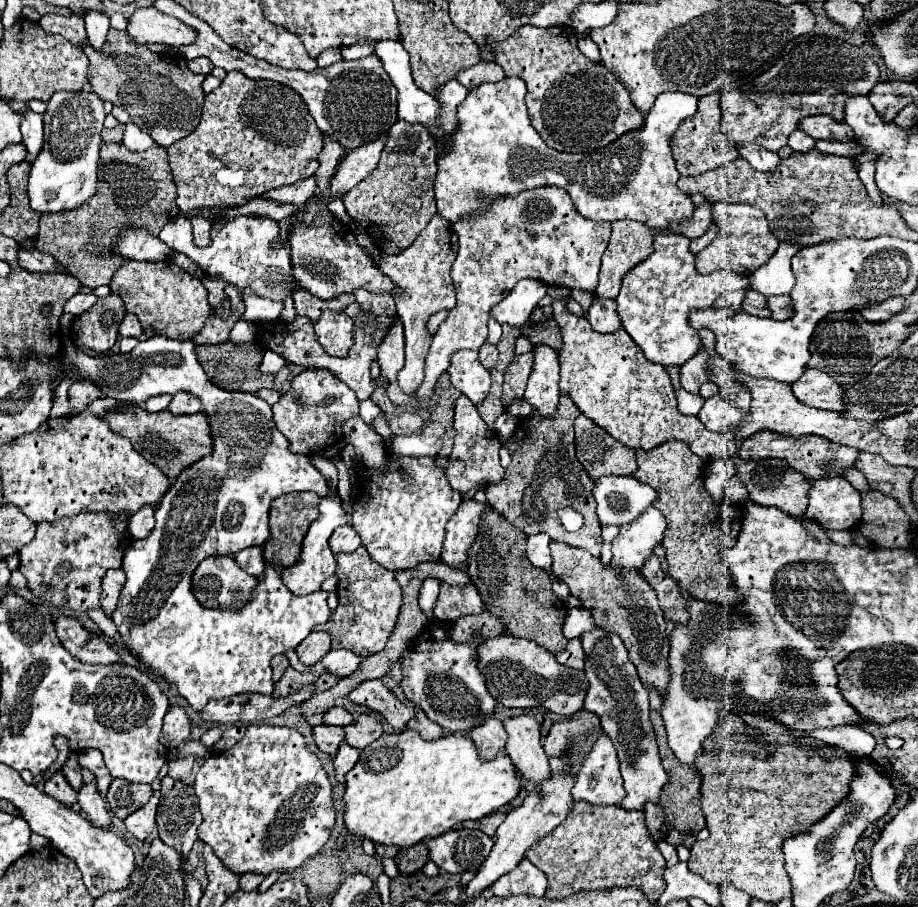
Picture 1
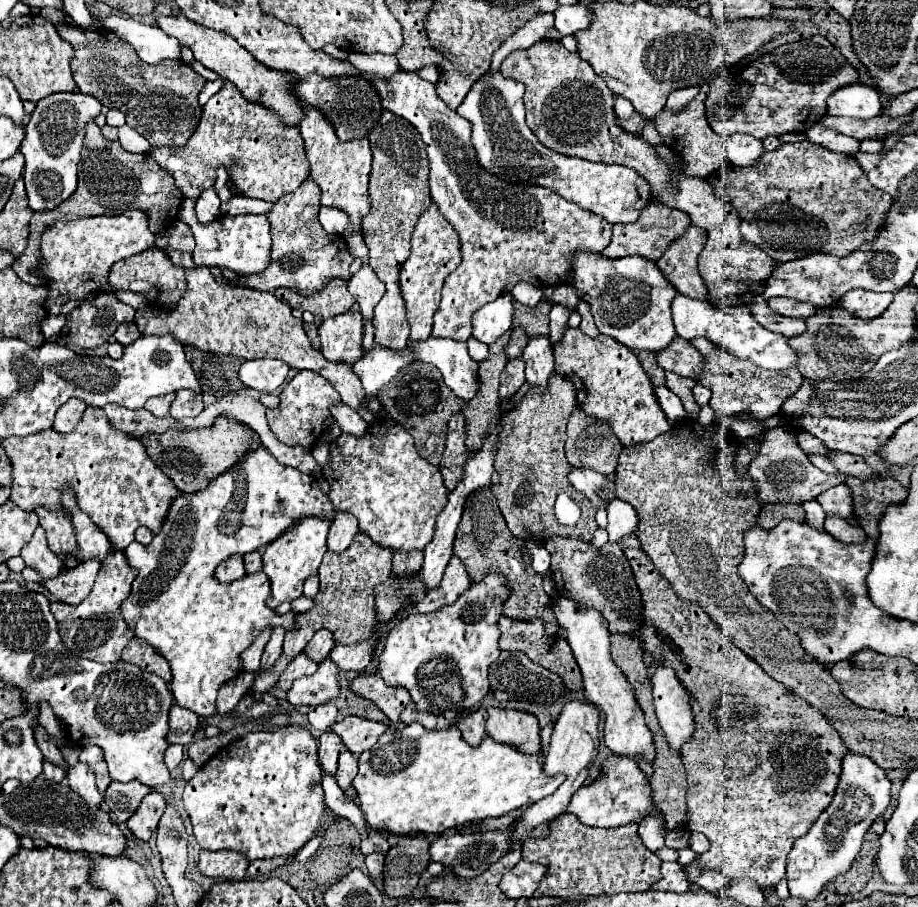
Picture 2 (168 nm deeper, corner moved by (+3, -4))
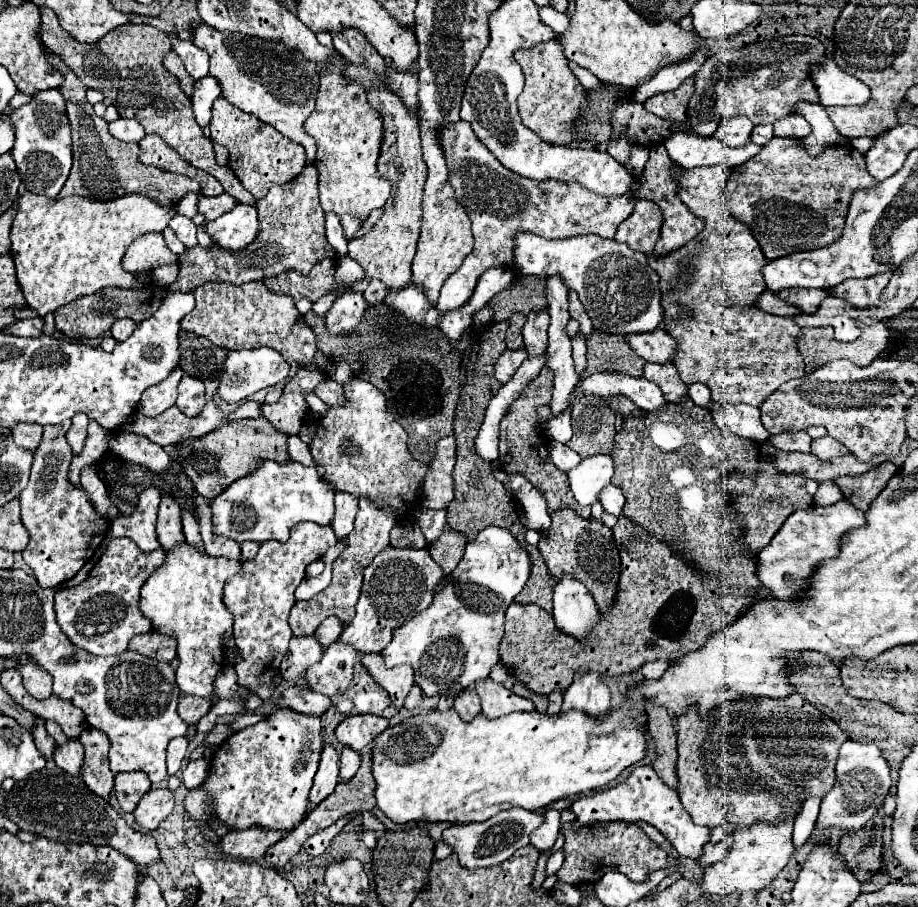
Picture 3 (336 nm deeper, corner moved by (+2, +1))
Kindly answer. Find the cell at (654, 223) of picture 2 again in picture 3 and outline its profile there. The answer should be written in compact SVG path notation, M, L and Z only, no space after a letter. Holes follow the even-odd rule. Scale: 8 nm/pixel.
M639 198L635 202L633 214L627 220L623 220L623 224L619 224L615 240L625 242L633 250L649 256L653 254L655 242L659 238L661 220L663 220L661 208L657 208L657 204L653 204L651 200Z

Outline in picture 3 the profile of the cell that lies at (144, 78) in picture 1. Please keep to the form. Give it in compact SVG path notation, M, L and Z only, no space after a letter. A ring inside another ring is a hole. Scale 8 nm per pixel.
M41 8L41 40L77 74L77 78L87 88L93 88L101 92L105 98L109 98L109 102L119 110L123 118L135 118L139 124L143 124L147 134L159 134L189 164L213 174L221 182L225 192L233 196L237 202L251 206L257 204L253 194L243 188L243 184L229 170L229 166L221 168L217 164L213 144L209 138L203 136L195 120L191 98L185 96L185 92L181 92L177 76L173 76L163 66L163 56L171 50L171 42L163 32L159 32L155 26L137 26L129 22L105 34L101 42L81 44L79 40L75 42L73 36L69 36L69 32L61 28L57 14L53 14L53 10Z

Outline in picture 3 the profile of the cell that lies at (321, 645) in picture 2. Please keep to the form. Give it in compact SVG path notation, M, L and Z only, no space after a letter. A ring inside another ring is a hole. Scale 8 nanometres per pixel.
M327 618L327 620L315 630L313 638L315 638L323 648L327 648L329 644L333 644L333 642L339 640L341 632L343 632L343 622L337 620L337 618Z

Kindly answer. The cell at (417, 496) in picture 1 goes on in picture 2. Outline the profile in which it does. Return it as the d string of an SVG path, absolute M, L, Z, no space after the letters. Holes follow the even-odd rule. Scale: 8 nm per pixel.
M364 395L362 403L364 409L368 409L374 415L374 421L368 423L366 433L362 437L352 437L342 433L336 441L330 445L330 463L322 467L326 481L330 483L328 497L334 503L334 511L348 511L358 519L360 531L370 535L372 541L400 551L412 551L412 549L424 549L428 541L432 541L432 529L436 521L436 513L444 509L444 501L448 501L448 491L444 491L440 469L430 465L426 459L418 455L418 449L414 445L412 435L394 423L388 417L380 417L382 405L378 397Z

